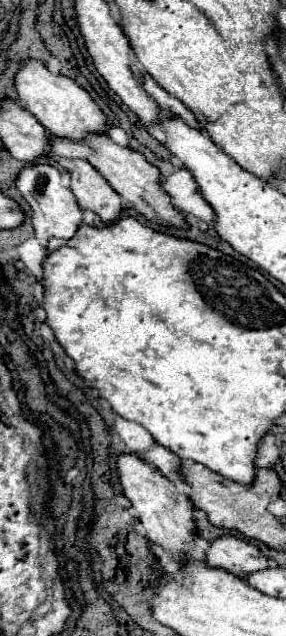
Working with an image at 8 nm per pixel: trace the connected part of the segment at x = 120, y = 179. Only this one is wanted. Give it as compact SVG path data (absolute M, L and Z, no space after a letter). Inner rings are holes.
M87 134L87 138L83 140L73 140L73 138L65 138L65 136L49 136L51 144L49 150L51 154L57 156L65 156L65 158L81 158L87 160L93 168L97 168L101 172L101 176L109 182L109 186L127 202L131 204L131 208L135 208L139 214L143 214L147 220L157 222L161 226L179 226L185 228L185 220L183 216L173 208L173 204L169 202L169 196L159 188L159 170L155 166L151 166L143 154L131 150L131 148L123 148L117 146L115 142L111 142L107 136L103 134Z

